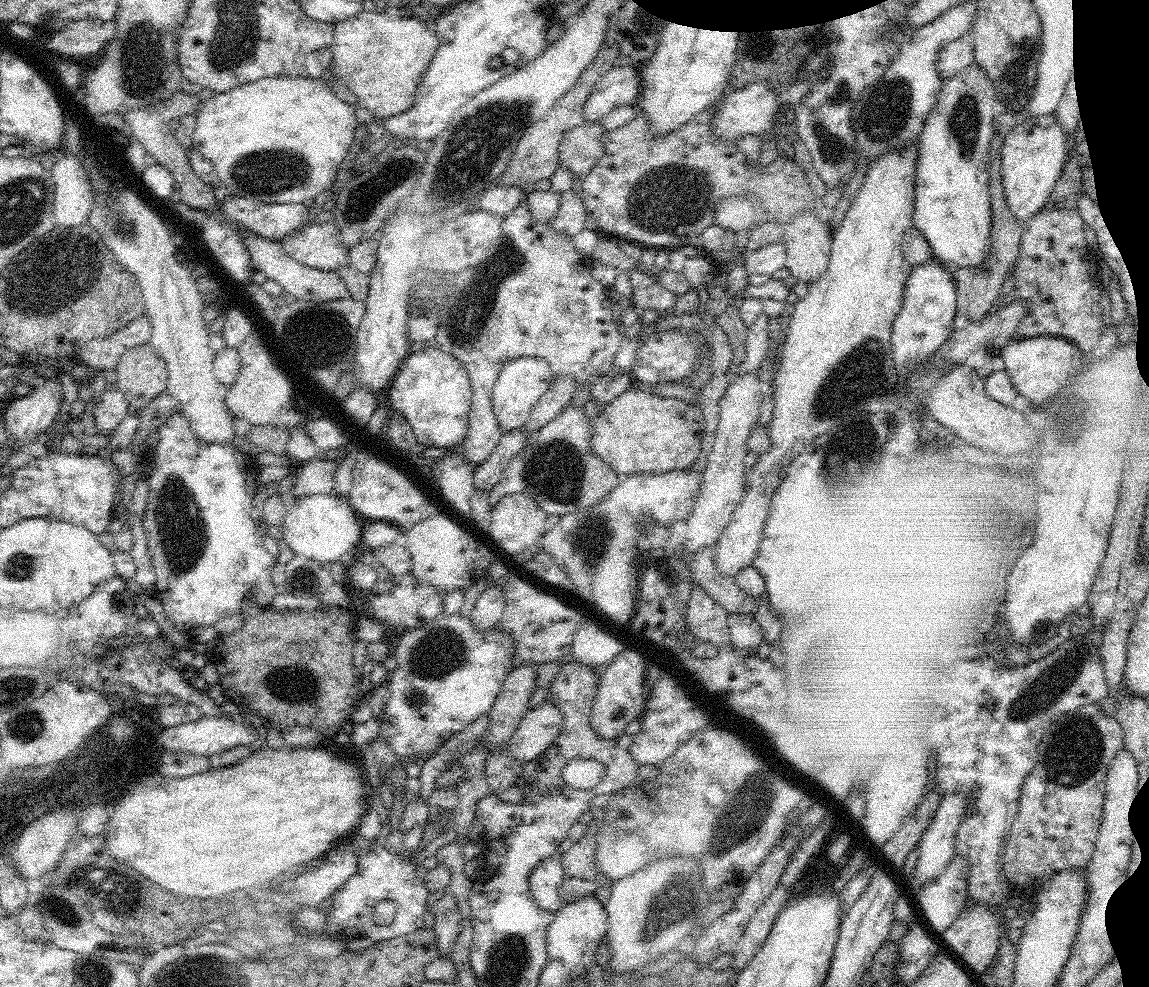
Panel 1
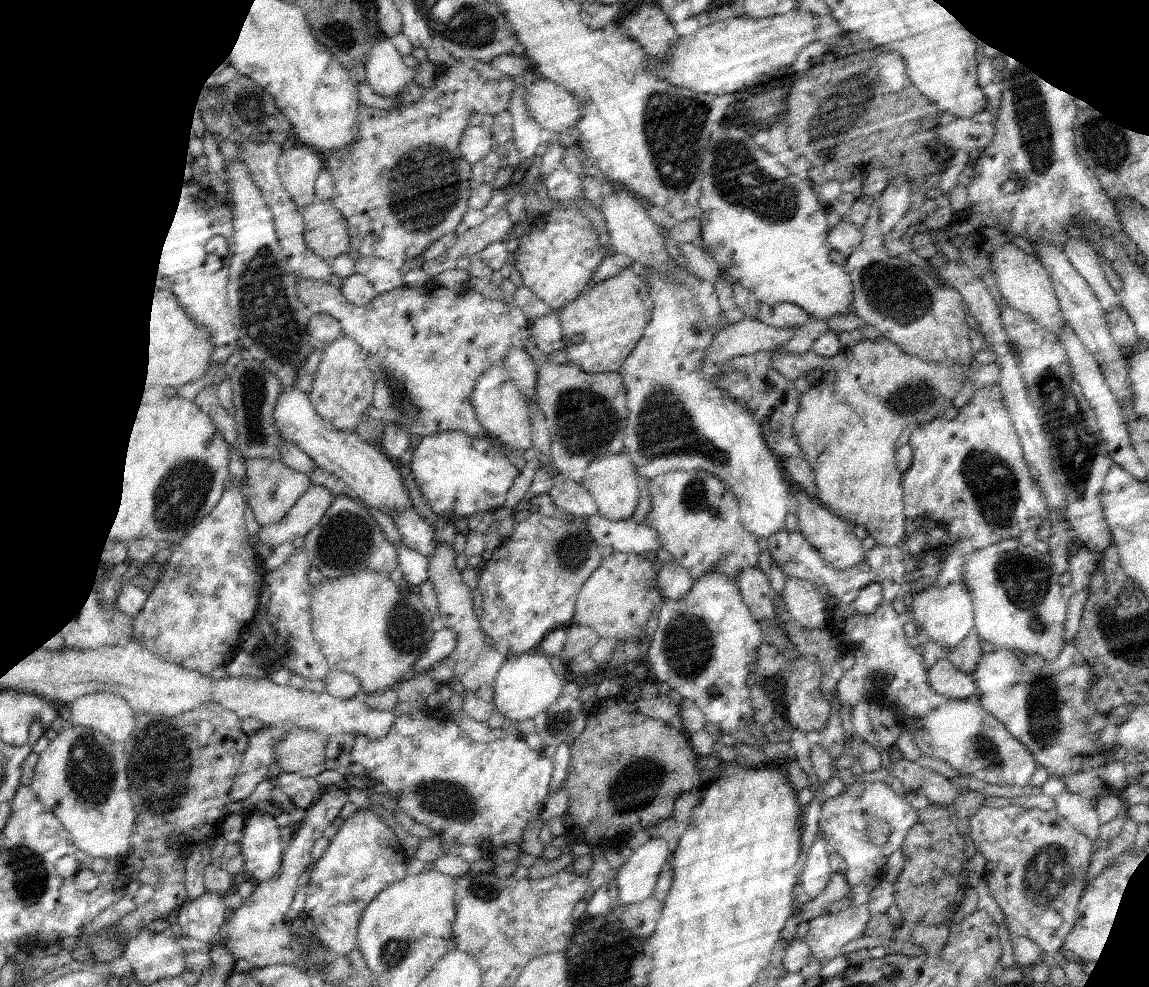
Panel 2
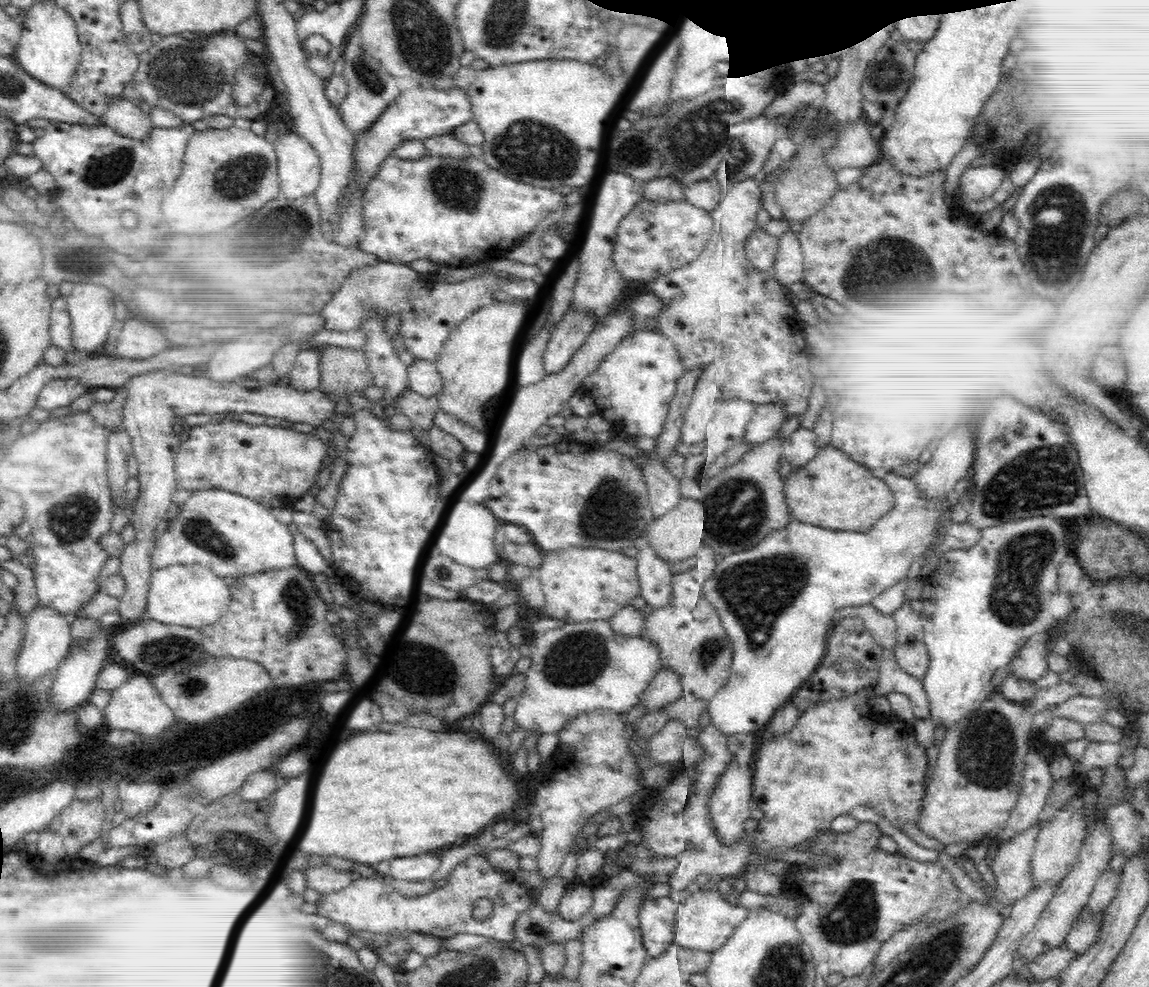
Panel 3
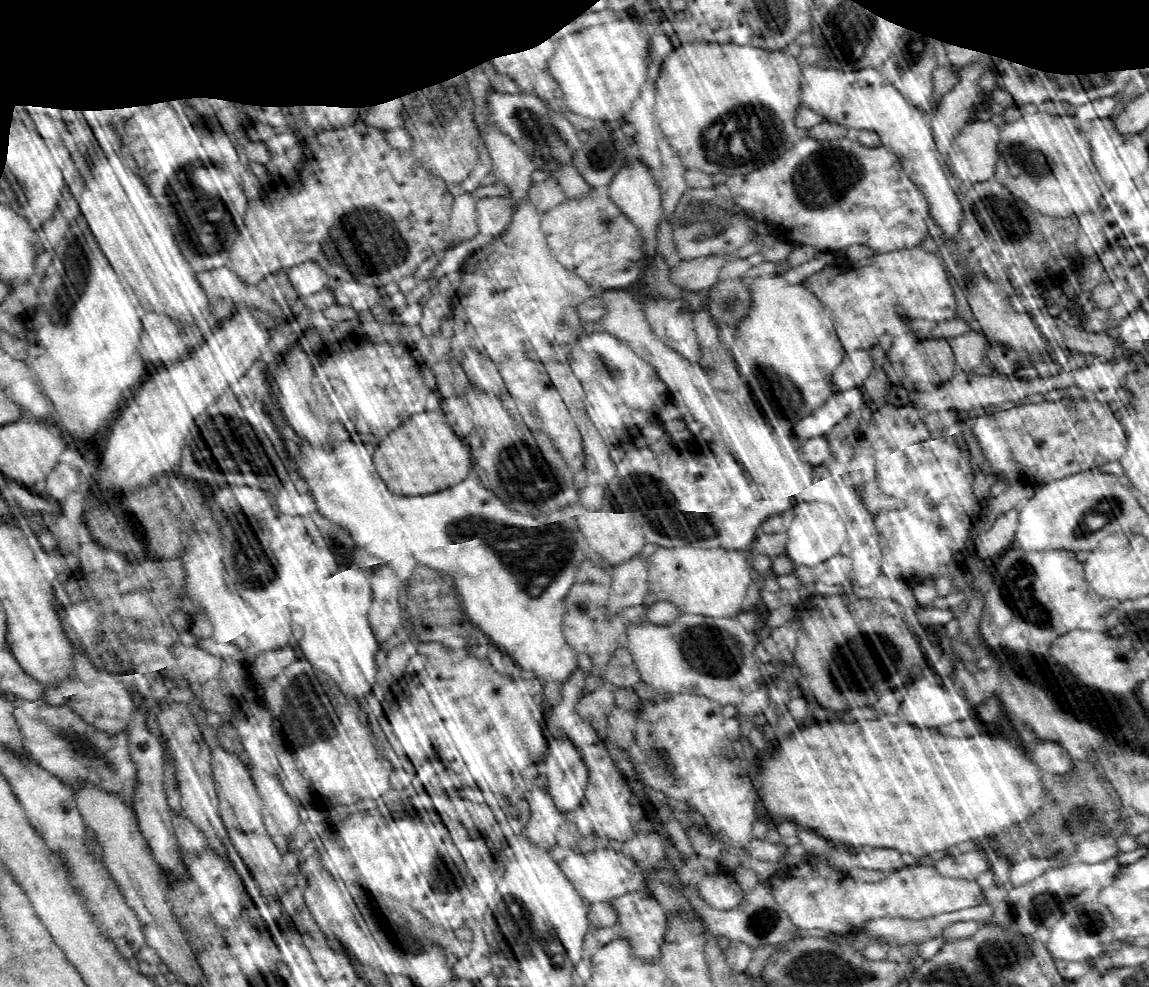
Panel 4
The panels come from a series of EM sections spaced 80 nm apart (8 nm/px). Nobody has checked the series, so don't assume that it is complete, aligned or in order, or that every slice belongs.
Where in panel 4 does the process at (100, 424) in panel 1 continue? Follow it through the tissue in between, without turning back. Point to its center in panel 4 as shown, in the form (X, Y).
(969, 350)

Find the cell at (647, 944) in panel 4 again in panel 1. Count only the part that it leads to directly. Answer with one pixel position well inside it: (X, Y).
(544, 881)

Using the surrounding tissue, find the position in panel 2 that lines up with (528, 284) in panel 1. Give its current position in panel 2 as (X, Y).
(417, 346)

